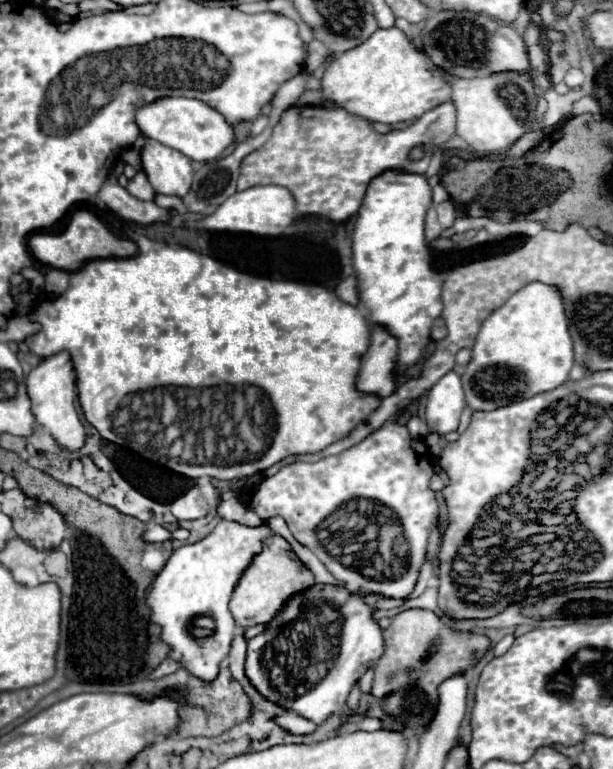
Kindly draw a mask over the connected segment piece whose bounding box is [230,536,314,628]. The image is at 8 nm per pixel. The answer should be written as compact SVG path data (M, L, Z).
M268 536L264 540L262 552L252 558L252 566L248 566L248 570L244 570L240 576L240 582L236 584L236 590L230 598L230 612L240 628L268 624L292 594L310 588L312 584L312 572L296 558L288 542L282 536Z

